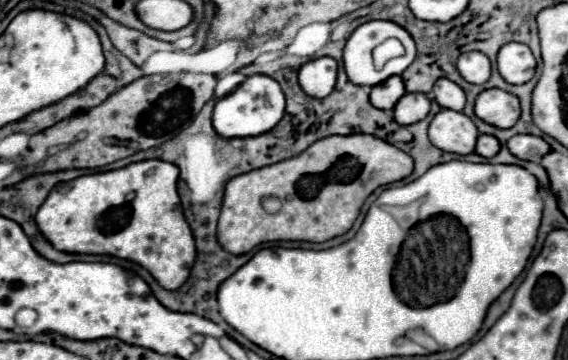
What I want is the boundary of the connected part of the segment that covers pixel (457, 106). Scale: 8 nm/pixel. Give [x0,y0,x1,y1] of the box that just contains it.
[433,79,465,111]

